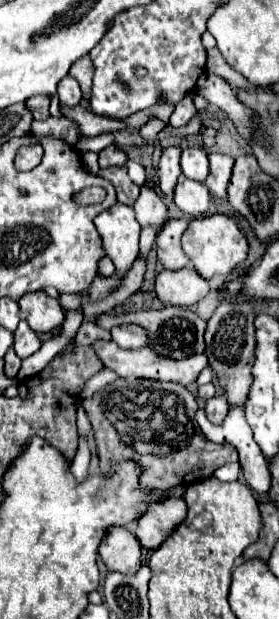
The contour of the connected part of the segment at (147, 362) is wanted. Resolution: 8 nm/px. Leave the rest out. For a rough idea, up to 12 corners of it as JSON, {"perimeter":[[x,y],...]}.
{"perimeter":[[100,342],[100,360],[120,376],[190,386],[204,354],[172,360],[150,348]]}

